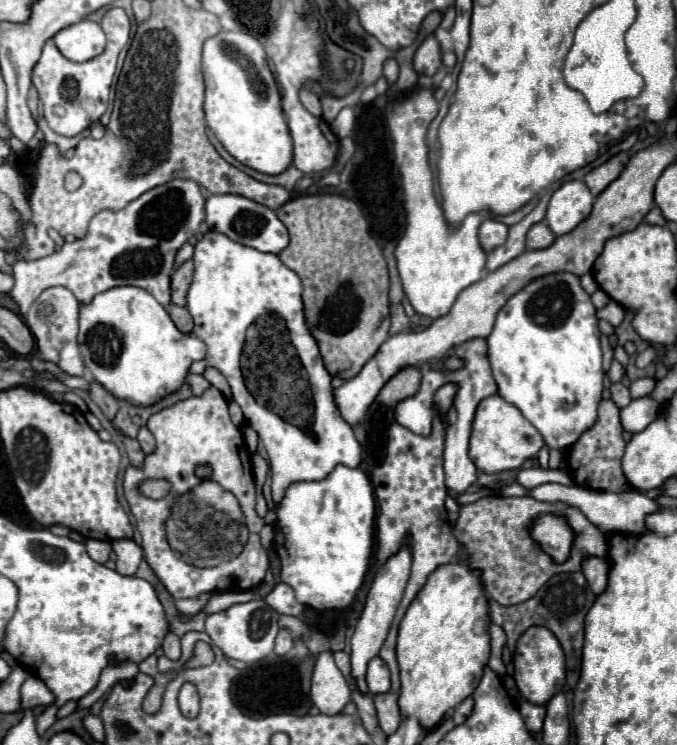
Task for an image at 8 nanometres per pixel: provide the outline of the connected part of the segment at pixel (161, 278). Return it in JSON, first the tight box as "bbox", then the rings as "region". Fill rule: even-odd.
{"bbox":[11,179,205,315],"region":[[[173,179],[159,185],[119,211],[101,211],[91,223],[83,239],[63,243],[53,255],[37,261],[15,261],[13,277],[15,287],[11,299],[17,303],[19,313],[25,315],[31,303],[51,285],[63,285],[81,303],[89,303],[97,293],[117,285],[135,285],[149,291],[163,307],[171,305],[171,273],[175,255],[185,241],[189,241],[205,219],[205,199],[201,189],[191,179]]]}

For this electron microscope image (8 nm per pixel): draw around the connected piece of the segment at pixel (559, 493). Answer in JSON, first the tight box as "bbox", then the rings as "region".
{"bbox":[529,483,661,535],"region":[[[543,483],[537,485],[535,489],[529,489],[529,495],[537,501],[545,501],[545,503],[565,503],[565,505],[575,505],[577,509],[581,509],[585,513],[585,517],[599,527],[603,533],[611,531],[611,533],[629,533],[629,535],[639,535],[645,533],[645,519],[647,515],[655,513],[661,509],[661,505],[655,499],[649,499],[647,495],[629,491],[629,493],[607,493],[607,491],[593,491],[593,489],[585,489],[579,485],[559,485],[559,483]]]}

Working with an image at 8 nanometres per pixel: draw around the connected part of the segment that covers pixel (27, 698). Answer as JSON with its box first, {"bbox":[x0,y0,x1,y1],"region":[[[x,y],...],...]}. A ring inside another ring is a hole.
{"bbox":[21,677,53,711],"region":[[[27,677],[21,687],[21,711],[33,709],[37,705],[51,705],[53,699],[53,693],[37,677]]]}

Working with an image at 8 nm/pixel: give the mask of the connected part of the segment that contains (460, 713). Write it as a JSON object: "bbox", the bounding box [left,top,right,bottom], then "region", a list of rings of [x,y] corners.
{"bbox":[451,697,473,725],"region":[[[467,697],[463,703],[459,703],[459,705],[453,709],[453,713],[451,713],[453,723],[455,723],[455,725],[461,725],[461,723],[469,717],[471,711],[473,711],[473,699]]]}

